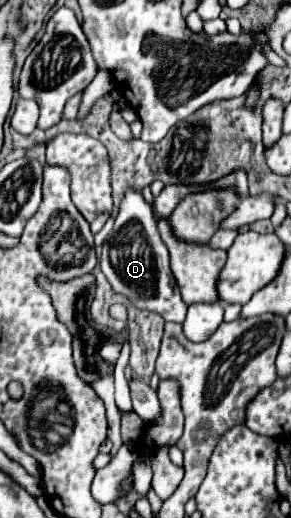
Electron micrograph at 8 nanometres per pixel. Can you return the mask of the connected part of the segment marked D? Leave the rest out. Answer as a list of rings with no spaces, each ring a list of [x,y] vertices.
[[[134,187],[124,191],[124,199],[114,221],[114,229],[102,245],[100,269],[106,275],[112,289],[124,295],[136,309],[158,313],[164,317],[164,321],[184,321],[188,305],[182,301],[176,279],[170,271],[168,247],[164,247],[150,205]]]

